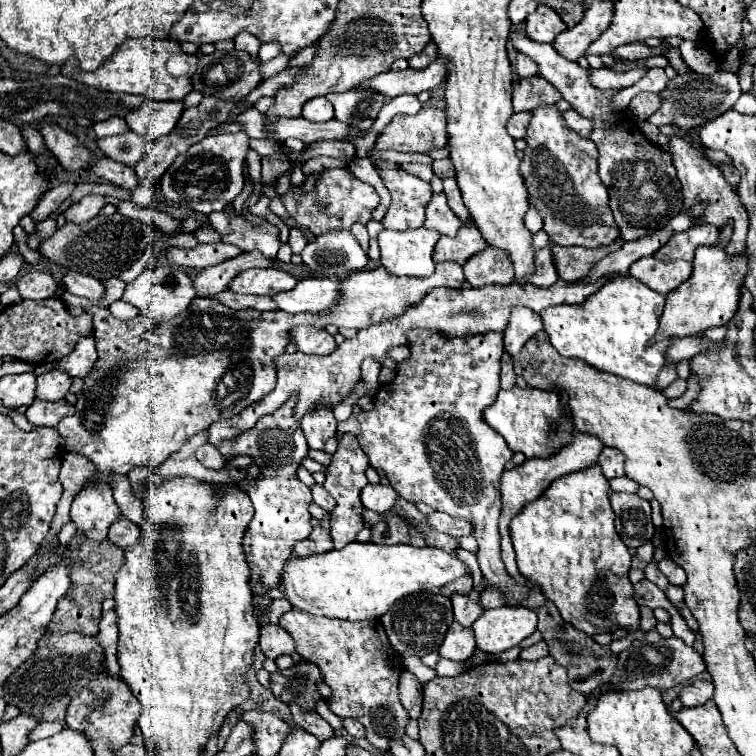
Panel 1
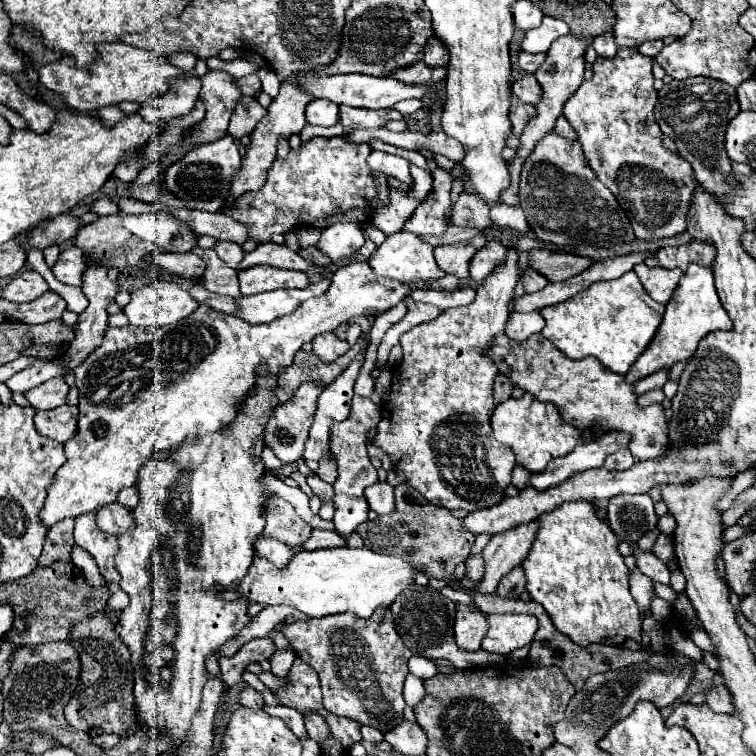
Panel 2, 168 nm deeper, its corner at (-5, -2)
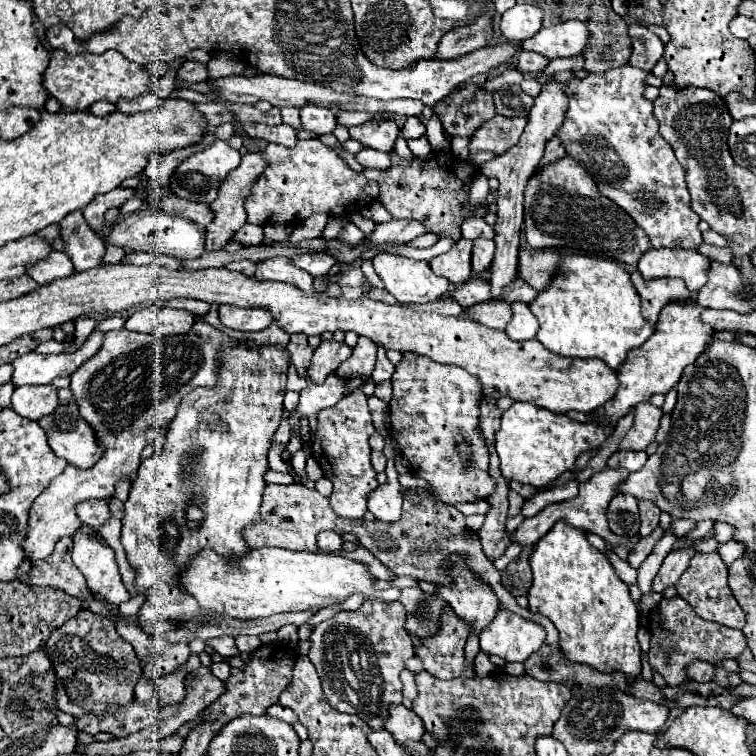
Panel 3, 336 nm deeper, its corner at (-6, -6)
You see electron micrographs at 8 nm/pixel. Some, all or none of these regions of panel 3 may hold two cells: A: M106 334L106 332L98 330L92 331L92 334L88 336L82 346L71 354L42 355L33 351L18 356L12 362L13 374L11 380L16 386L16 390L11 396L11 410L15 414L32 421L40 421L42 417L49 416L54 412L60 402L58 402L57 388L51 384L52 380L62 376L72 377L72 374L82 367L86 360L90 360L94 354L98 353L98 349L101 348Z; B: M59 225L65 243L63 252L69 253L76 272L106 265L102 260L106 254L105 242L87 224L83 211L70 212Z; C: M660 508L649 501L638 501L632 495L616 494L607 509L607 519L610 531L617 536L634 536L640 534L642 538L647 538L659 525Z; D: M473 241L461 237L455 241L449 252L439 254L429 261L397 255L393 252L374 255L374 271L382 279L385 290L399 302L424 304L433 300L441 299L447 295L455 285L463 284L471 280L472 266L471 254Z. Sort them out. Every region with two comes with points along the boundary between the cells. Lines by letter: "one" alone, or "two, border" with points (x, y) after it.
A: two, border (50, 384), (24, 384), (16, 387)
B: one
C: two, border (638, 501), (639, 516), (639, 531)
D: two, border (429, 261), (429, 267), (437, 275), (445, 277), (452, 286)

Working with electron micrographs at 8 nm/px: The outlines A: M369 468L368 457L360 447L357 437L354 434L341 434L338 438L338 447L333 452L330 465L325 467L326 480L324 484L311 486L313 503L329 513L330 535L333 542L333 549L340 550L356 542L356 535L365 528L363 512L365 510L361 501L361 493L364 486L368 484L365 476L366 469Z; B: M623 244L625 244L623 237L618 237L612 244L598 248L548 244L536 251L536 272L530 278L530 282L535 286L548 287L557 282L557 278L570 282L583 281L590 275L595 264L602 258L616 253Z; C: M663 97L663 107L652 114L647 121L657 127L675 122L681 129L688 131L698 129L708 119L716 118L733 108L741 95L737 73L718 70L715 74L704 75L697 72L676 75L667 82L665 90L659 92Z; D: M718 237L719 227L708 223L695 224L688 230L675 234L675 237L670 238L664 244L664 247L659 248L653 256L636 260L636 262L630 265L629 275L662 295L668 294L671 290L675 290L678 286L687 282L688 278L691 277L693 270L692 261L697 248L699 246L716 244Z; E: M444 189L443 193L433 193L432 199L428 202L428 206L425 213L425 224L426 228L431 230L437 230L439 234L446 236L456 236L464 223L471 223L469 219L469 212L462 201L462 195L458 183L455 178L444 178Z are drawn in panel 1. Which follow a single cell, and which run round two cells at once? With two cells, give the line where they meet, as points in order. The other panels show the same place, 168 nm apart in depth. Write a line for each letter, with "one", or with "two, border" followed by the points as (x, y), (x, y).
A: two, border (321, 484), (336, 503), (328, 512)
B: two, border (552, 244), (551, 256), (559, 277)
C: one
D: two, border (653, 256), (661, 260), (681, 258), (691, 261)
E: two, border (443, 192), (449, 207), (465, 222)

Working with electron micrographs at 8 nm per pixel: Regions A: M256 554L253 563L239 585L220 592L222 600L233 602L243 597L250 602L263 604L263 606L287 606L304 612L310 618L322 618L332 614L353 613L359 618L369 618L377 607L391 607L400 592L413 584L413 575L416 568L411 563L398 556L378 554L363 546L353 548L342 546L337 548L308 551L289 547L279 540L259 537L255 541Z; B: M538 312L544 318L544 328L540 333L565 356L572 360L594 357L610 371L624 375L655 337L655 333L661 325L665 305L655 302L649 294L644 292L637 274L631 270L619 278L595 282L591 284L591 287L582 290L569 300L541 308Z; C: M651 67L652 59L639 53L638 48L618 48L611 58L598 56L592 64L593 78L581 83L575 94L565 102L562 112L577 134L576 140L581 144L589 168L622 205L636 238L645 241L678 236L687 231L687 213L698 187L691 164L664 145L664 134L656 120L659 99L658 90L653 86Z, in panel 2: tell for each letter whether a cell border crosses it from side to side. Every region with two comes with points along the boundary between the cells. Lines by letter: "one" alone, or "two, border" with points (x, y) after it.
A: two, border (298, 549), (282, 567), (276, 566), (268, 558), (256, 553)
B: one
C: one

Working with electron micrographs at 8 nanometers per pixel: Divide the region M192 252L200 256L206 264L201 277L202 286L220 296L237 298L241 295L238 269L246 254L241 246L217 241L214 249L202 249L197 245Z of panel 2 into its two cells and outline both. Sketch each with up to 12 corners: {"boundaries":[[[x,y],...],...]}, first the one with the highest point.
{"boundaries":[[[217,241],[219,258],[238,271],[244,254],[241,246]],[[214,249],[192,252],[206,264],[202,286],[220,296],[241,295],[238,271]]]}

